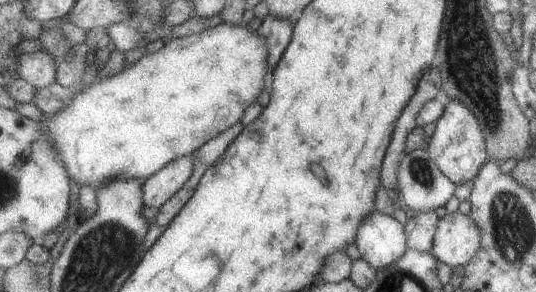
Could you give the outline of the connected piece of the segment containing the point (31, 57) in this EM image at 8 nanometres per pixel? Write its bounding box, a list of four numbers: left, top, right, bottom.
[18,49,58,88]

